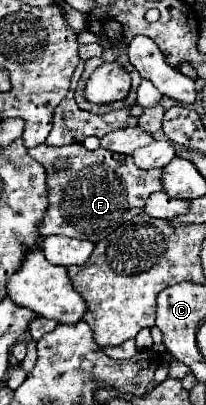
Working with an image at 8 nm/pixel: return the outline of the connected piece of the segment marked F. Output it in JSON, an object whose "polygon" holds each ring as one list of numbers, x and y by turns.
{"polygon":[[40,144,30,148,28,154,46,170,48,208,38,224,40,236,64,234,96,244,120,224,138,216,144,210,148,196,156,190,162,190,162,170,144,172,136,168,130,156,108,152,104,148,90,152,82,144,68,144,58,148]]}

